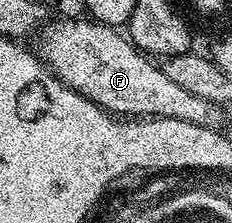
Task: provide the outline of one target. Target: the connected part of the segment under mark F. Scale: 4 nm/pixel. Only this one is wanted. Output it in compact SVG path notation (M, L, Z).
M58 17L56 21L54 26L46 25L40 31L39 57L64 86L90 98L97 106L104 106L114 116L136 116L141 120L174 118L200 126L214 121L215 110L210 102L179 88L179 84L171 84L164 69L138 50L120 29L103 26L96 20L89 23Z

